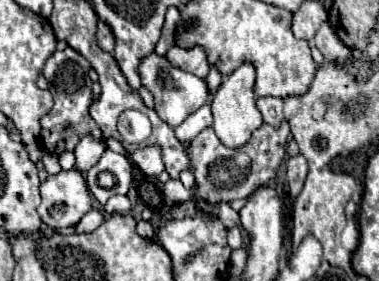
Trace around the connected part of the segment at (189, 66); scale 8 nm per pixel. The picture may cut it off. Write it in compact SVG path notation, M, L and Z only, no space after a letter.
M172 46L166 56L170 58L170 62L174 62L174 66L182 66L184 70L190 70L192 74L198 74L200 78L204 78L210 70L208 56L206 56L202 46L192 46L192 48Z

